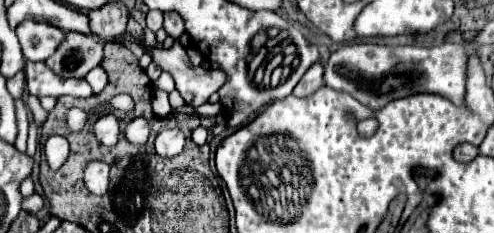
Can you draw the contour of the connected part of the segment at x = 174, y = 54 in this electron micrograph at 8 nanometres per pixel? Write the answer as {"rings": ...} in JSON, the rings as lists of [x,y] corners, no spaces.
{"rings":[[[174,41],[170,49],[154,47],[150,49],[150,55],[152,61],[156,61],[164,71],[174,77],[176,89],[192,107],[206,103],[208,97],[216,93],[226,81],[226,75],[220,69],[206,69],[202,65],[194,67],[186,55],[186,49],[178,41]]]}

